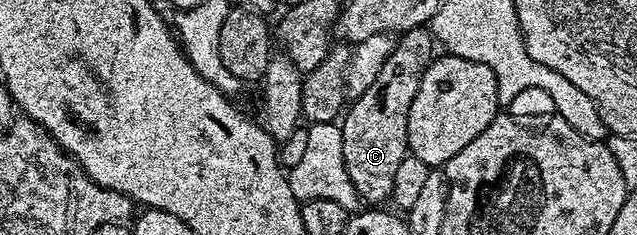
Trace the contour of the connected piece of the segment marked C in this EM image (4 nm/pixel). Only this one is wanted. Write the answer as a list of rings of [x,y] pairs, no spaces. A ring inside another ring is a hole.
[[[425,26],[404,31],[394,41],[393,50],[375,76],[371,88],[367,88],[365,94],[352,99],[351,105],[344,111],[343,121],[340,123],[343,160],[347,176],[357,189],[358,199],[365,201],[366,198],[369,201],[366,203],[384,203],[381,201],[384,198],[386,201],[393,193],[395,171],[407,157],[409,149],[407,116],[411,112],[415,92],[419,92],[423,72],[427,72],[427,68],[433,63],[433,46],[435,47],[434,35]]]

